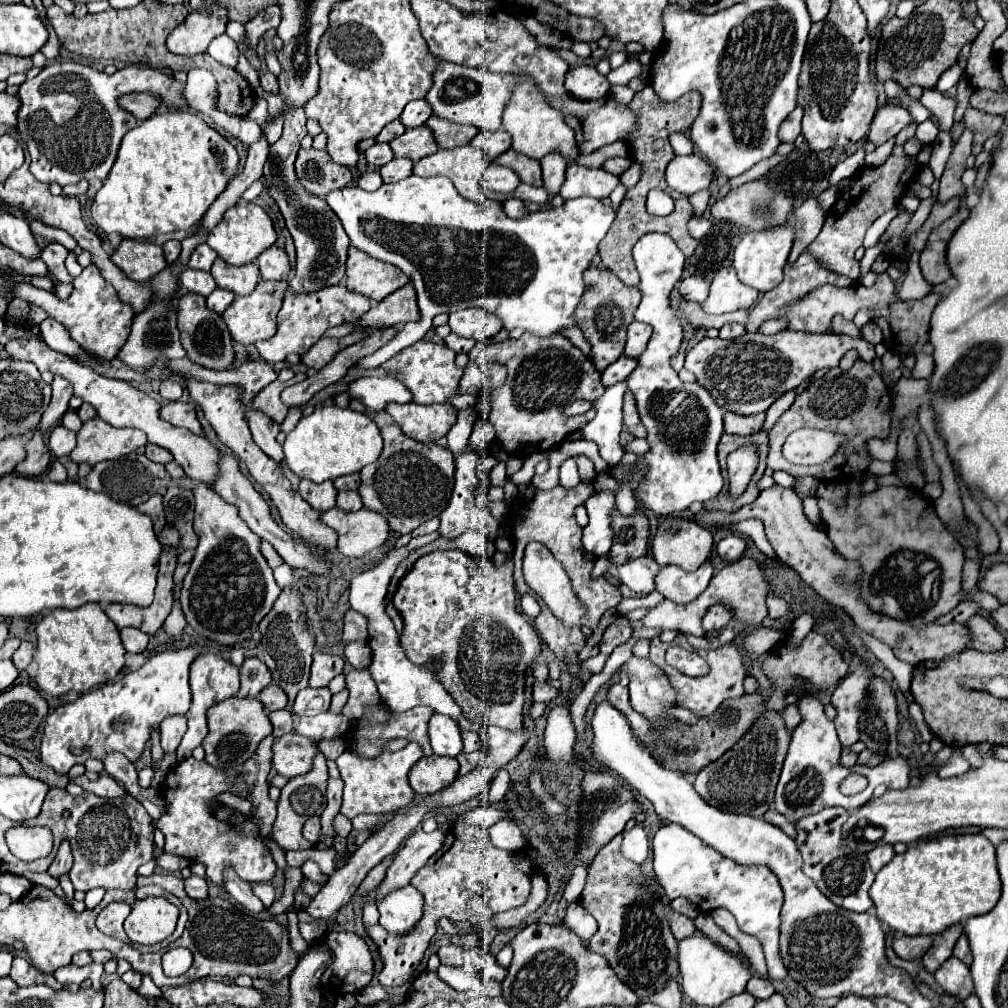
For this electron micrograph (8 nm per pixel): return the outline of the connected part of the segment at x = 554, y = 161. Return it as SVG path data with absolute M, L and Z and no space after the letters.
M550 152L546 158L540 160L542 164L542 176L544 176L544 188L550 194L558 194L562 182L564 182L564 172L568 168L568 160L562 158L560 152Z

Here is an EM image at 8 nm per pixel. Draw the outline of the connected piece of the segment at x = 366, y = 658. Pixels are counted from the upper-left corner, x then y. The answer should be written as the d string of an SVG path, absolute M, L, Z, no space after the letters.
M350 642L346 644L346 660L356 668L356 670L364 670L370 666L372 662L372 654L370 654L370 646L366 642Z

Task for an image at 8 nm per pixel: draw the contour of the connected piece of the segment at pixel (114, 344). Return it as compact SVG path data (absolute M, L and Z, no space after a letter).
M96 266L84 268L84 272L74 278L74 290L66 300L58 300L50 291L34 288L32 284L14 284L14 296L22 298L26 302L34 302L36 306L42 306L50 318L58 320L70 334L70 338L86 350L96 360L114 360L120 348L126 344L130 326L134 320L134 314L130 306L126 306L116 290L98 274Z

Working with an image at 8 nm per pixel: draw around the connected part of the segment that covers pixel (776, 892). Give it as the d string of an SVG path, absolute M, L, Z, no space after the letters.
M666 824L654 834L652 852L654 874L658 876L670 900L680 896L690 898L690 902L694 902L702 912L712 912L716 908L730 910L738 922L738 928L760 940L766 954L770 980L782 982L788 976L788 970L778 954L780 908L784 902L778 878L762 878L764 868L760 866L742 866L738 862L728 862L728 858L724 858L720 852L678 824Z

